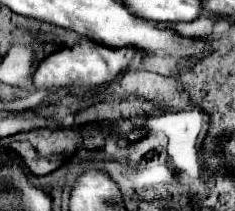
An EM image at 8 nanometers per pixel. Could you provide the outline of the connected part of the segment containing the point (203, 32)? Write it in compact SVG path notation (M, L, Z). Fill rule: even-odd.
M200 17L200 19L190 21L190 23L156 23L156 25L172 27L174 31L178 31L180 35L186 35L190 39L200 39L200 37L206 37L212 31L214 21L206 19L206 17Z

